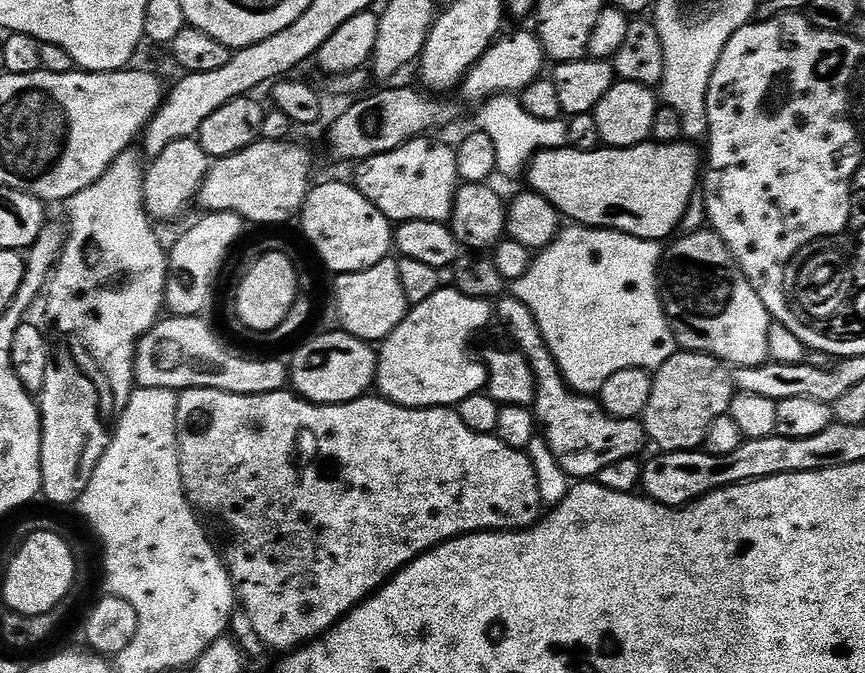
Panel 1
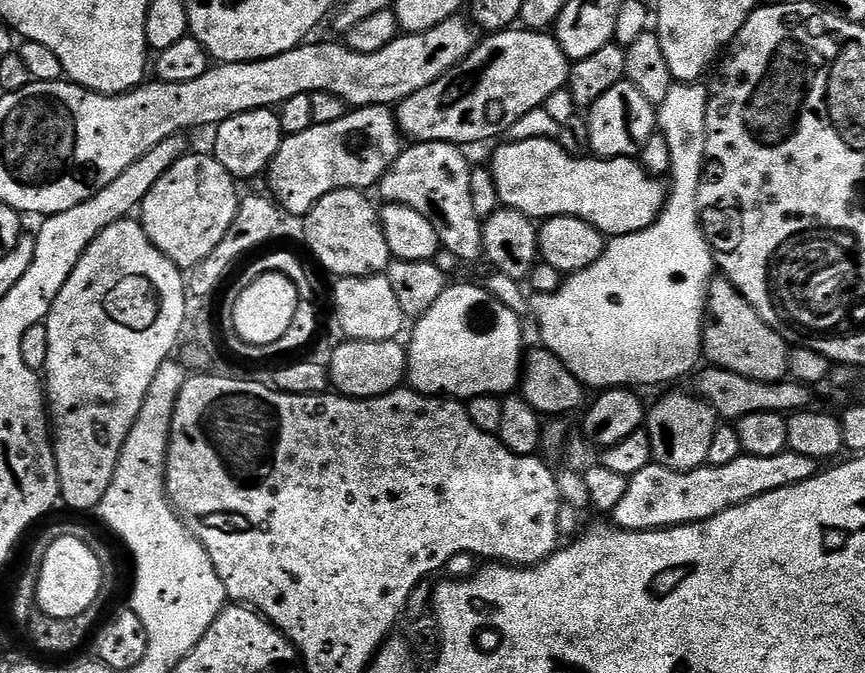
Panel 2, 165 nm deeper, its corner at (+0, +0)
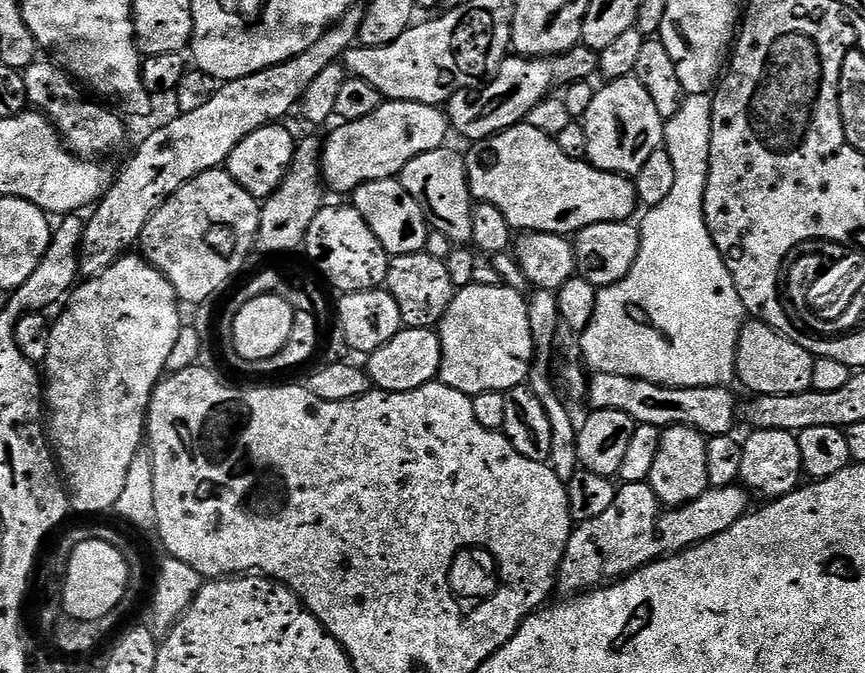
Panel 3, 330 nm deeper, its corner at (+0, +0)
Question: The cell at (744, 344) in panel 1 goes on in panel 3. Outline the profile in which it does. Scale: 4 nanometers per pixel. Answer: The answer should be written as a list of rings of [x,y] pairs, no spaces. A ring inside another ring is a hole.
[[[752,318],[745,323],[738,338],[736,380],[744,383],[756,396],[802,394],[809,391],[814,382],[814,357],[811,352],[798,346],[798,342]]]

